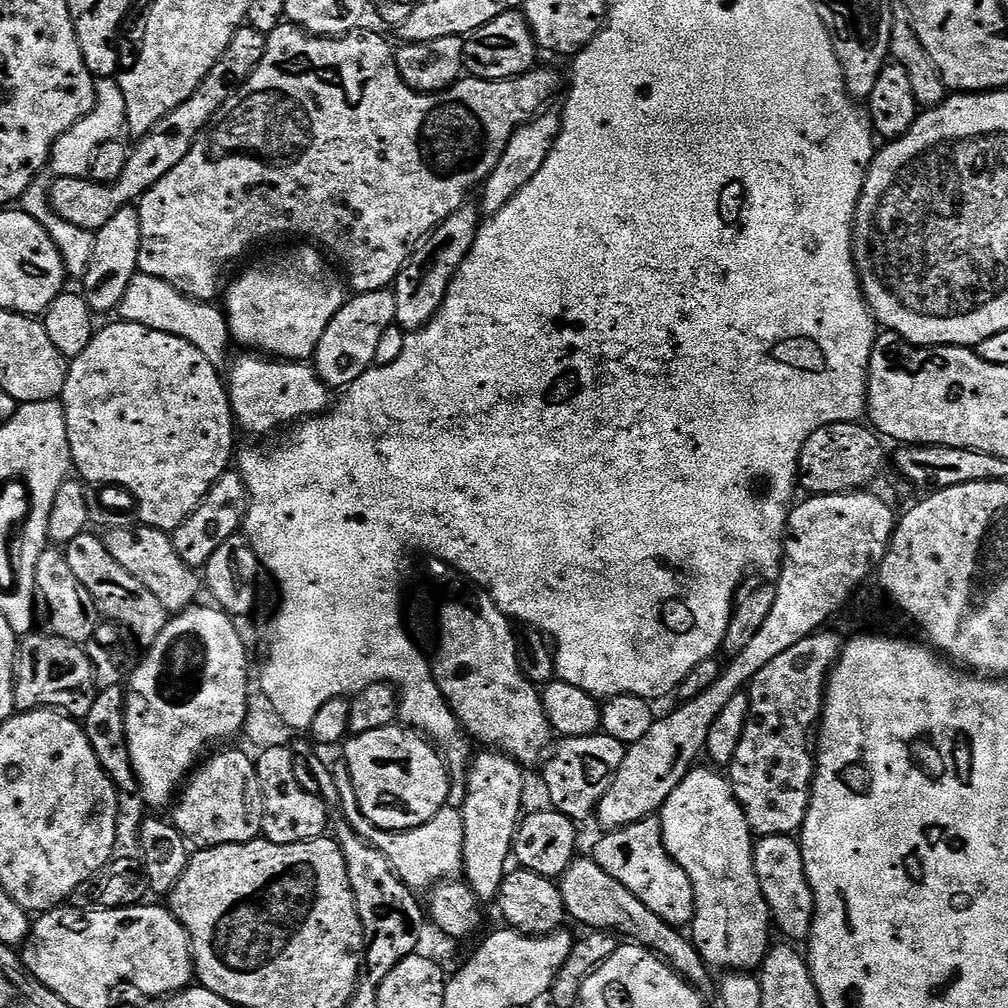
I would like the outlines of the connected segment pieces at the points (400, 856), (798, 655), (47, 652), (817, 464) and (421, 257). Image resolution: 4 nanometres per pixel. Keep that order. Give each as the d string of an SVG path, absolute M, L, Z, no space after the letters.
M345 779L338 783L338 798L340 799L339 811L344 811L343 819L363 840L369 840L375 848L382 850L386 858L391 862L392 869L400 877L402 883L413 890L431 889L433 886L453 878L459 877L464 870L464 855L462 854L462 842L464 841L464 823L460 817L460 809L456 806L446 806L417 828L411 828L405 832L387 832L376 828L362 814L358 806L358 794L354 794L354 782Z
M828 631L815 632L798 646L790 646L786 654L778 654L774 662L758 670L746 689L746 726L726 776L757 837L791 836L804 824L814 775L814 752L808 735L813 735L823 713L824 689L842 647L842 640Z
M48 630L43 631L33 631L16 645L16 666L12 673L17 709L39 712L41 708L50 708L53 712L62 712L77 722L83 722L94 707L98 691L96 672L88 652L71 640L64 640Z
M857 421L832 423L820 427L807 439L797 464L798 482L809 495L843 495L863 491L872 486L884 464L881 437L867 425Z
M472 202L465 203L464 207L450 214L412 249L412 257L402 266L394 281L396 324L404 327L405 333L426 327L434 314L440 311L450 282L462 266L466 254L470 254L474 246L474 238L481 223L482 216L477 205Z

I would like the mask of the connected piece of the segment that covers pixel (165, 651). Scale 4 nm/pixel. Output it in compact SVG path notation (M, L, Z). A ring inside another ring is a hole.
M216 606L200 607L190 607L169 619L126 683L130 762L149 809L167 809L207 748L244 731L250 681L248 648L233 617Z

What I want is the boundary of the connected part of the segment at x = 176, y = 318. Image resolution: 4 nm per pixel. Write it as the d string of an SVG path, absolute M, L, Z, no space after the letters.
M137 275L126 286L126 294L122 298L118 309L121 321L129 324L141 324L150 330L158 330L166 334L174 334L190 346L202 350L206 362L220 370L229 363L228 344L230 333L228 330L228 317L215 303L203 300L192 300L184 296L177 288L170 286L170 282L162 282L162 278L150 278Z

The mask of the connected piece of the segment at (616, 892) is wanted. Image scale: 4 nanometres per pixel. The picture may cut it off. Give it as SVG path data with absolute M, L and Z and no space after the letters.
M584 854L573 860L564 875L558 880L562 902L565 904L567 915L578 923L585 924L585 929L598 932L615 932L621 938L627 938L635 942L641 948L649 948L656 956L660 957L665 964L669 964L686 983L692 985L701 996L705 998L715 997L718 992L718 984L710 971L709 965L705 964L702 954L698 954L695 944L687 935L684 936L679 927L667 924L650 906L638 902L622 882L610 878L602 866L593 860L591 855Z

